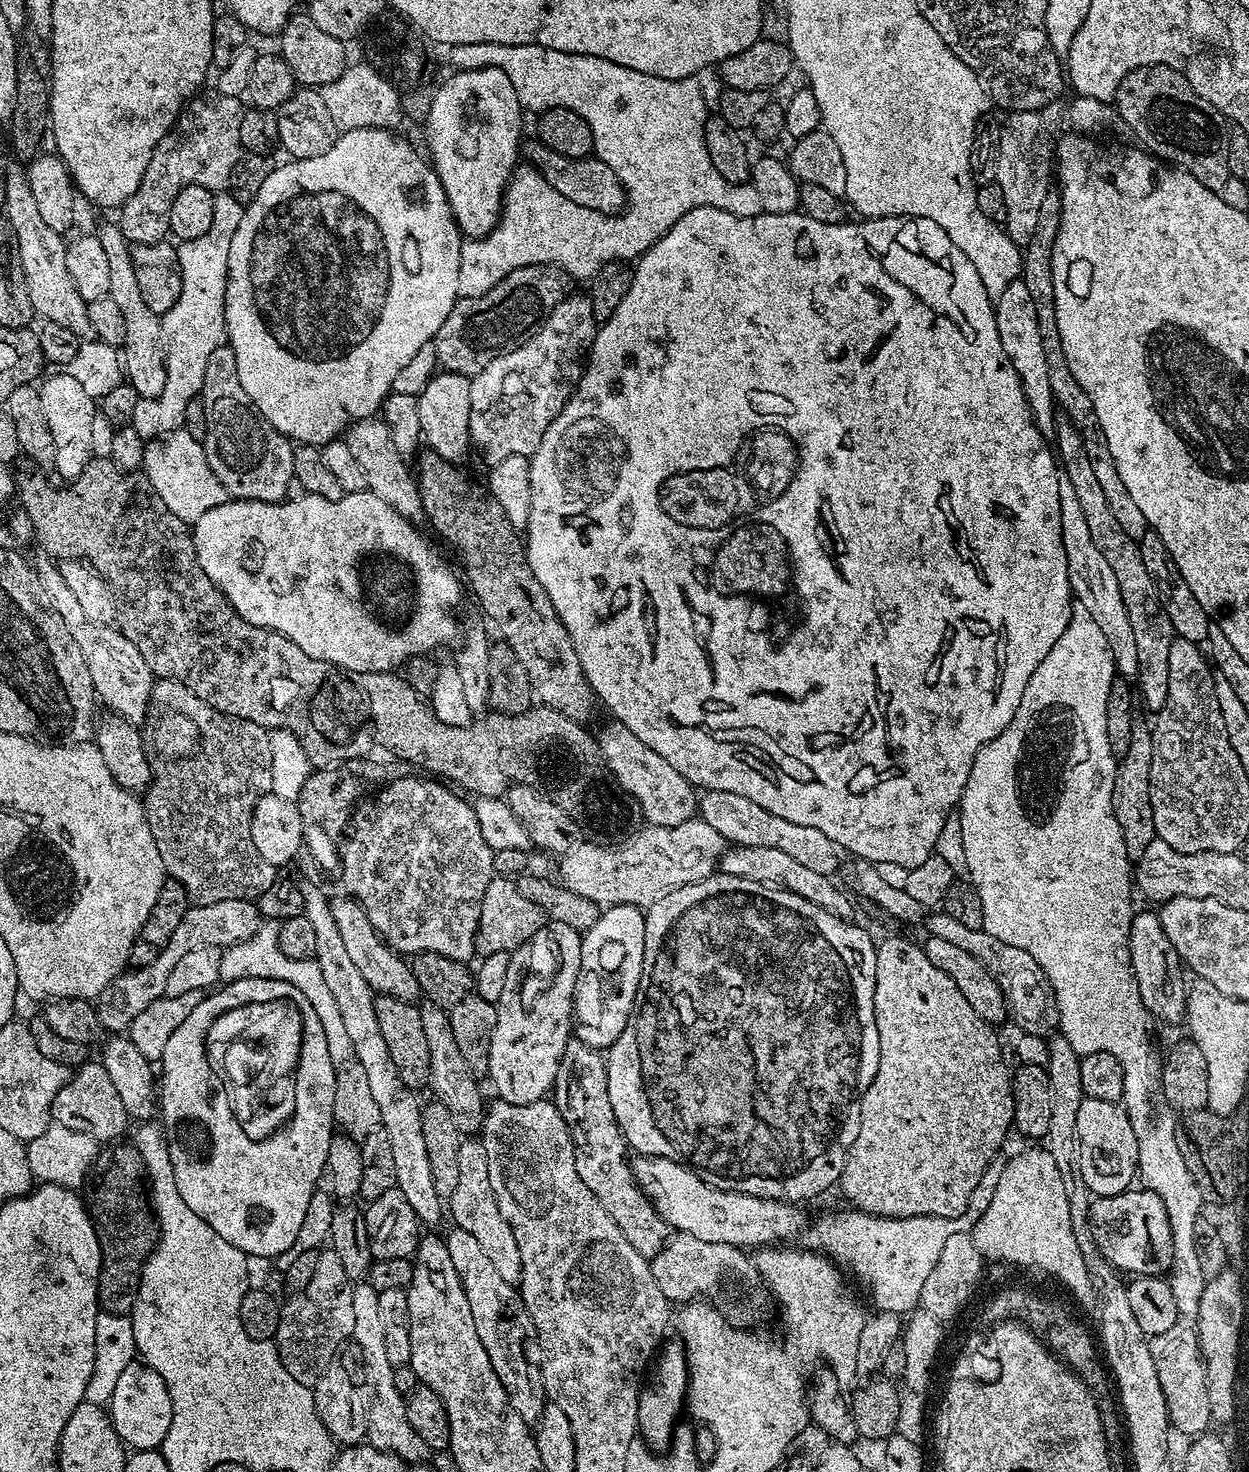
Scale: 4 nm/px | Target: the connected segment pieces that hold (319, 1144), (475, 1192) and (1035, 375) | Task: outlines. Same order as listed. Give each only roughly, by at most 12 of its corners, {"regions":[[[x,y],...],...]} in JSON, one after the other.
{"regions":[[[287,978],[209,991],[158,1061],[182,1202],[292,1252],[337,1065]],[[464,1138],[452,1224],[482,1246],[507,1284],[522,1260],[490,1190],[483,1139]],[[1021,278],[995,297],[998,338],[1032,421],[1056,435],[1046,346]]]}

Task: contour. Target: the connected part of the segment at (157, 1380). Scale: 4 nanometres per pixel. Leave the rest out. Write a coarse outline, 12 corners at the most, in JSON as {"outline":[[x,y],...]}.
{"outline":[[143,1362],[122,1370],[112,1425],[132,1450],[170,1430],[166,1382]]}

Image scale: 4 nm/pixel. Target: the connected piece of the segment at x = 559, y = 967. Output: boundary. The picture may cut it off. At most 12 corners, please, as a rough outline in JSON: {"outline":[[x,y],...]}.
{"outline":[[581,933],[511,953],[487,1079],[508,1104],[553,1091],[574,1028]]}

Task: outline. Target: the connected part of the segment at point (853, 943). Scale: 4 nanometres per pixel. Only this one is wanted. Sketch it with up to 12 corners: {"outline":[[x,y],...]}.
{"outline":[[713,874],[647,909],[625,1145],[789,1202],[878,1070],[876,944]]}

